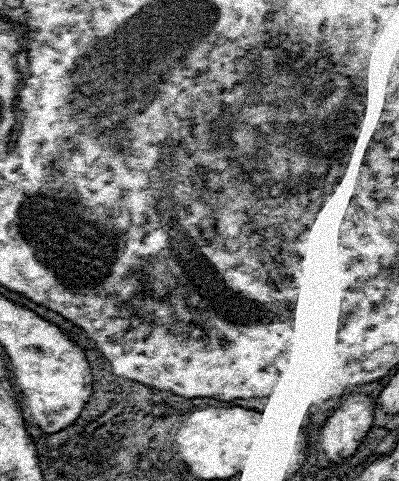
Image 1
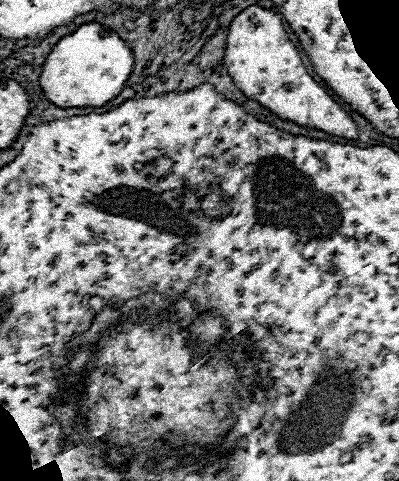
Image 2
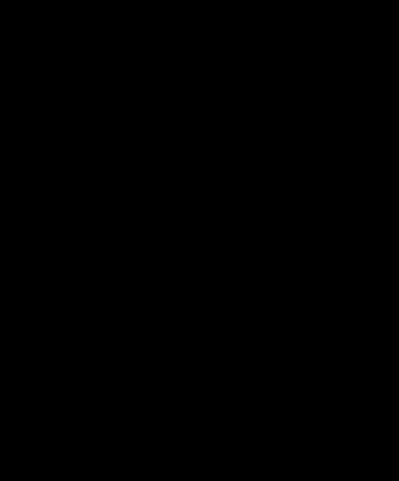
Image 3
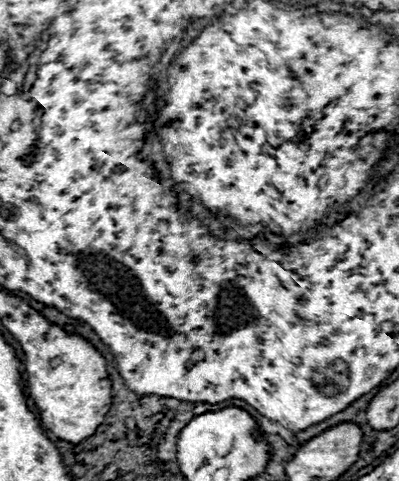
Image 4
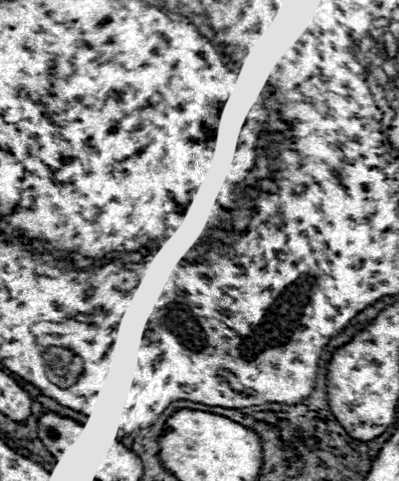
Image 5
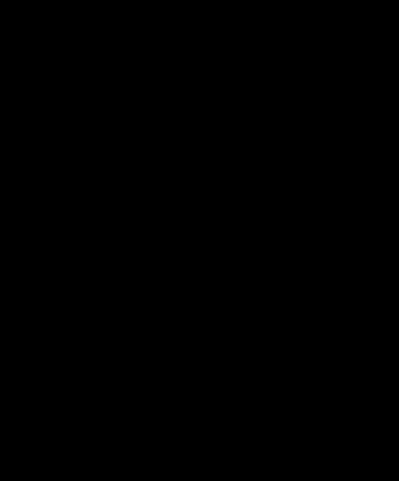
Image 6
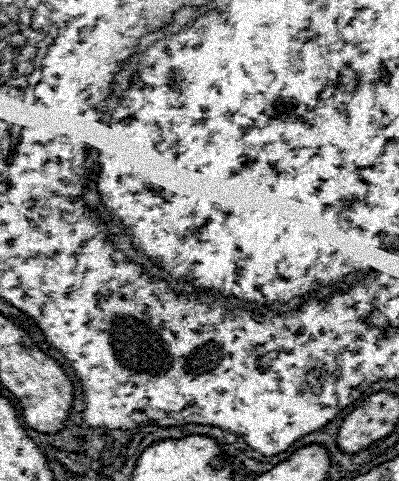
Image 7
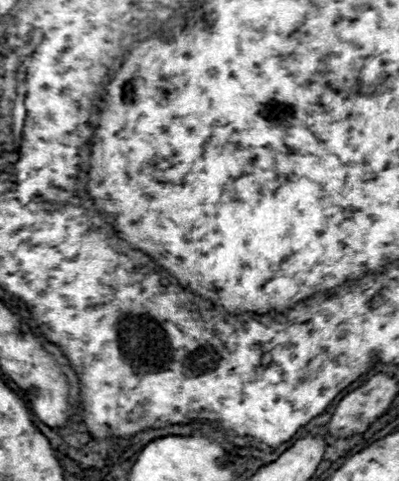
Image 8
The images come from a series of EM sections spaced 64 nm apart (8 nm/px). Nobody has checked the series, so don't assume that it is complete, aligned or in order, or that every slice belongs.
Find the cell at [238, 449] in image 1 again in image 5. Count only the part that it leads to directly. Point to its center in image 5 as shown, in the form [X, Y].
[211, 454]

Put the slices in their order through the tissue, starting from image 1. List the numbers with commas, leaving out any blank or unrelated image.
1, 2, 4, 5, 7, 8

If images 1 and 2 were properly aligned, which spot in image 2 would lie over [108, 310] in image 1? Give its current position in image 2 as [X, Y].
[242, 149]

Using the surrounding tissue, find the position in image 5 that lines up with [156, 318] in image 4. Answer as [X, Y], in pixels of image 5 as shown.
[265, 327]

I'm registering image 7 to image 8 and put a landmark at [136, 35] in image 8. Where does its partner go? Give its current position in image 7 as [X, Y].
[146, 26]

